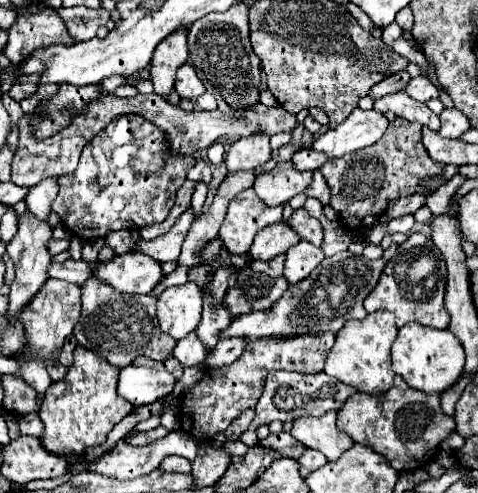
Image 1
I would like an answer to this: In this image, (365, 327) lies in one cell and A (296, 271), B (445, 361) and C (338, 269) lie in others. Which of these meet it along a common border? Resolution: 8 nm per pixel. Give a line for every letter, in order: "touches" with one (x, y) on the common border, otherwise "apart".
A: apart
B: touches (390, 354)
C: touches (350, 320)

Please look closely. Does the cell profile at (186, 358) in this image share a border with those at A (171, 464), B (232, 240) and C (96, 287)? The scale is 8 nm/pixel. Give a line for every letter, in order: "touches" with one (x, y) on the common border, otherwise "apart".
A: apart
B: apart
C: touches (174, 347)

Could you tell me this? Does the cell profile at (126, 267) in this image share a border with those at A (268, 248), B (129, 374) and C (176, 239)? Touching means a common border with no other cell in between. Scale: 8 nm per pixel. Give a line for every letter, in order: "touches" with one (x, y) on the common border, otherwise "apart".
A: apart
B: apart
C: touches (147, 256)

